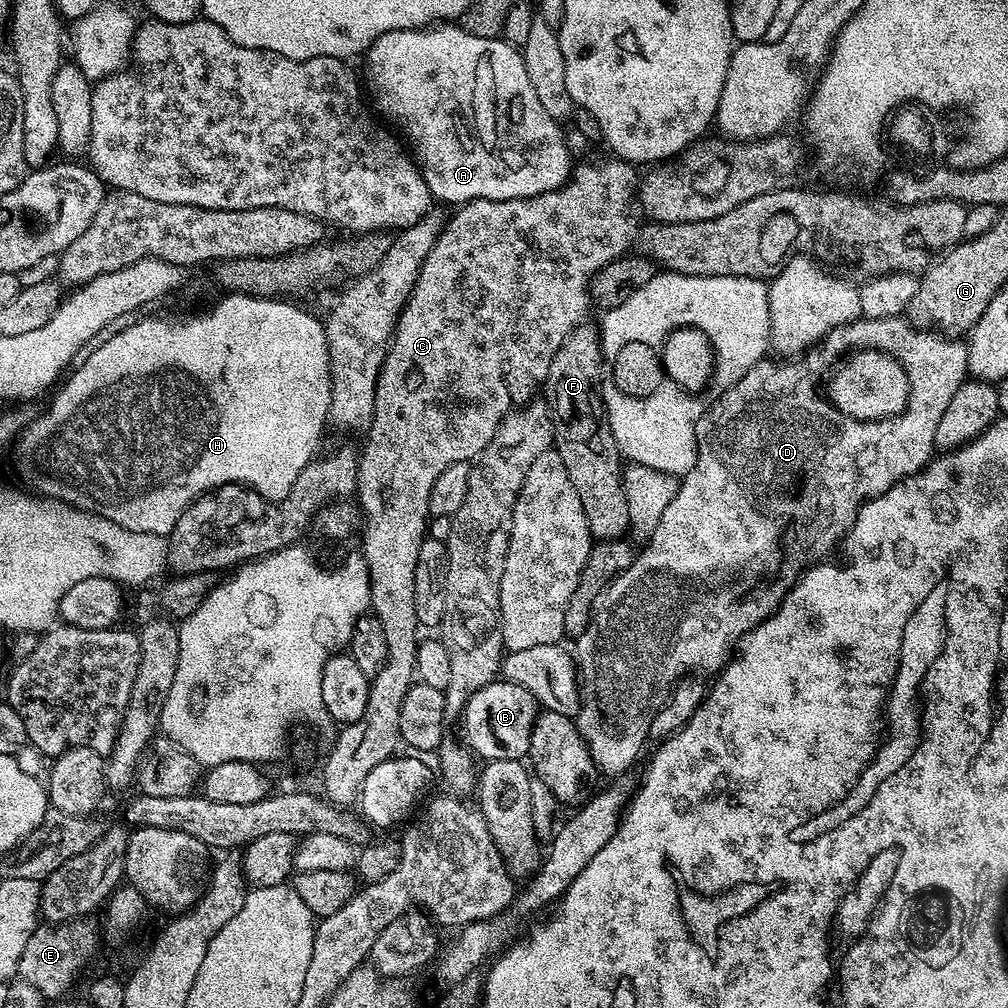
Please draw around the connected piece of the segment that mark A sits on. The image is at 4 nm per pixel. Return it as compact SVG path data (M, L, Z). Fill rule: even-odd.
M437 22L427 28L403 28L402 30L394 30L393 32L387 32L386 34L382 34L378 39L374 41L368 47L366 55L363 57L364 60L364 72L368 75L368 84L366 80L366 88L372 91L372 100L371 103L374 105L376 103L375 111L379 113L381 117L385 121L389 120L387 123L389 125L397 124L398 127L401 128L402 131L408 135L407 143L410 145L411 155L414 157L417 168L420 169L420 173L422 174L422 178L426 182L426 186L430 190L430 194L432 195L433 201L439 202L440 200L444 204L452 204L451 206L459 206L462 204L467 204L469 200L521 200L522 198L530 198L531 196L537 196L538 194L546 194L547 192L553 192L555 188L564 187L564 183L567 182L568 177L571 176L572 170L574 167L574 156L572 152L569 151L567 145L565 144L565 133L561 130L559 126L561 126L555 119L552 119L550 114L546 114L545 107L542 106L540 102L538 102L538 97L534 94L534 87L530 86L530 81L528 75L526 75L526 67L523 62L523 58L521 56L521 49L517 47L515 44L509 44L507 40L503 38L497 38L495 36L491 36L490 38L478 38L474 34L470 34L467 30L456 22Z

